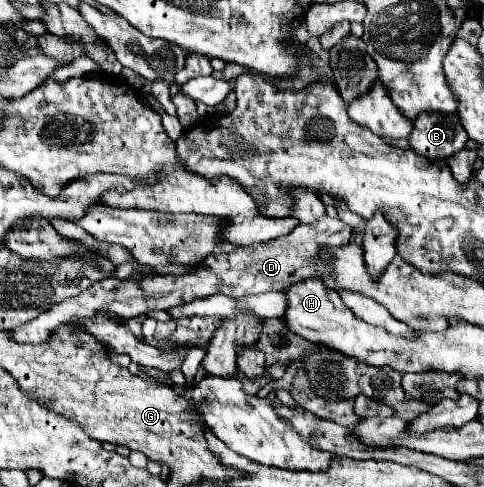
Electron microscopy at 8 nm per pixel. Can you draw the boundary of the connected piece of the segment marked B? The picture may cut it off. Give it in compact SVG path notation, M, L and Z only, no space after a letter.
M436 112L418 116L408 138L410 148L430 162L448 160L452 154L464 148L466 140L468 136L464 128L460 128L460 120L456 120L456 114L436 116Z

